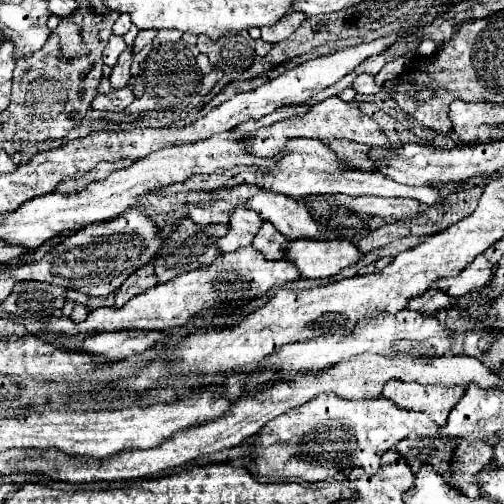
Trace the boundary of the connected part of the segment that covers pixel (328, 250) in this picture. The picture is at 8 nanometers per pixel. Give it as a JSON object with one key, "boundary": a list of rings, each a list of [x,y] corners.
{"boundary":[[[305,240],[287,242],[285,260],[293,262],[303,278],[329,278],[341,268],[355,264],[361,252],[353,242],[319,242]]]}

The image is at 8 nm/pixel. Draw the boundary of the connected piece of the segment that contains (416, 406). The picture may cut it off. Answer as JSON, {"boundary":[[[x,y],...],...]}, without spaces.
{"boundary":[[[391,380],[383,388],[383,396],[393,400],[397,406],[407,410],[421,410],[431,416],[437,424],[445,424],[447,414],[465,394],[463,386],[443,388],[443,386],[421,386],[421,384],[407,384],[399,380]]]}

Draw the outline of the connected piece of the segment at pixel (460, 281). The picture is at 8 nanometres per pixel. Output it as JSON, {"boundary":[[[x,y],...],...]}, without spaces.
{"boundary":[[[479,256],[475,258],[475,262],[471,262],[471,266],[467,266],[467,270],[461,270],[455,278],[441,278],[439,282],[435,282],[435,288],[445,292],[447,296],[459,298],[473,290],[481,290],[491,278],[493,264],[485,256]]]}

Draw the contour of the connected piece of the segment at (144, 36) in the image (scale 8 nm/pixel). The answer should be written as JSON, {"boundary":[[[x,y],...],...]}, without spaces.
{"boundary":[[[141,30],[141,32],[137,34],[137,38],[135,38],[133,50],[135,50],[135,52],[139,52],[139,50],[141,50],[141,48],[145,48],[147,44],[151,44],[155,36],[157,36],[157,30]]]}

